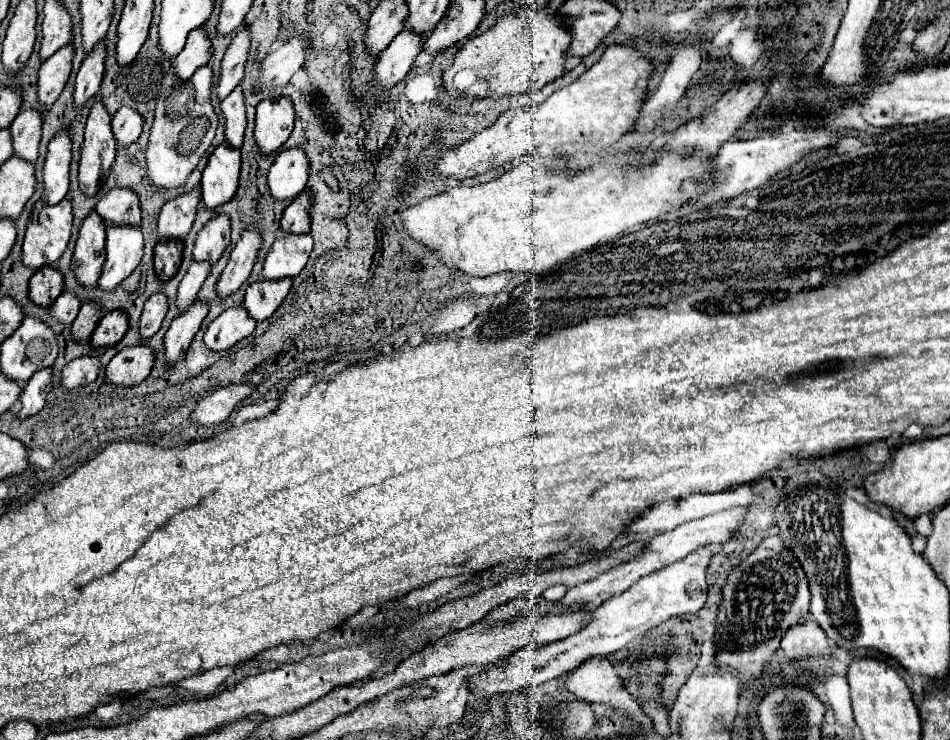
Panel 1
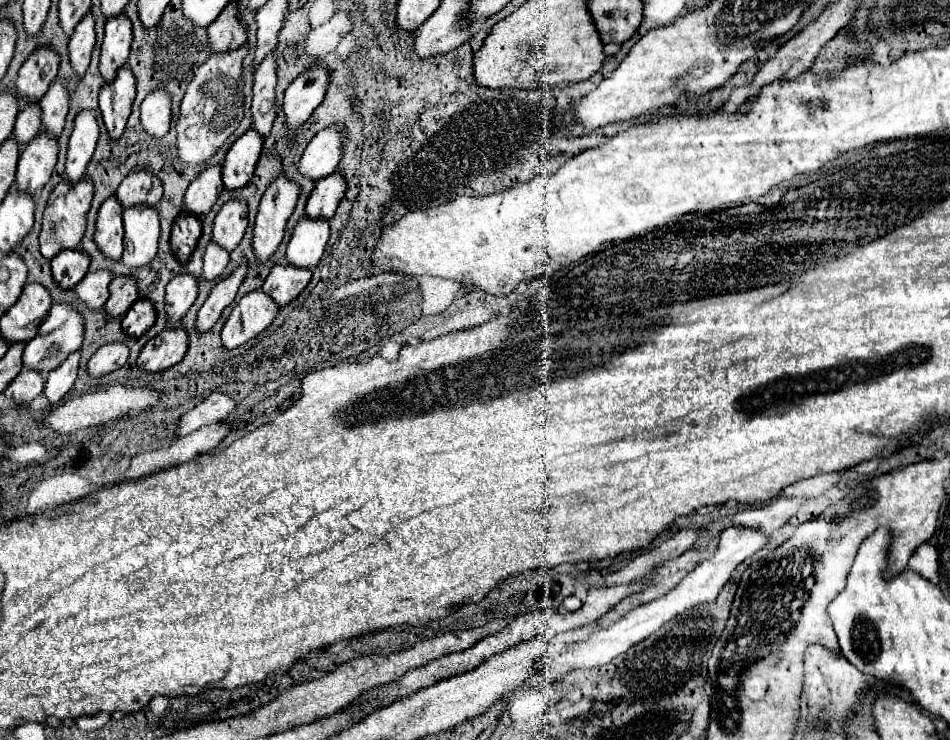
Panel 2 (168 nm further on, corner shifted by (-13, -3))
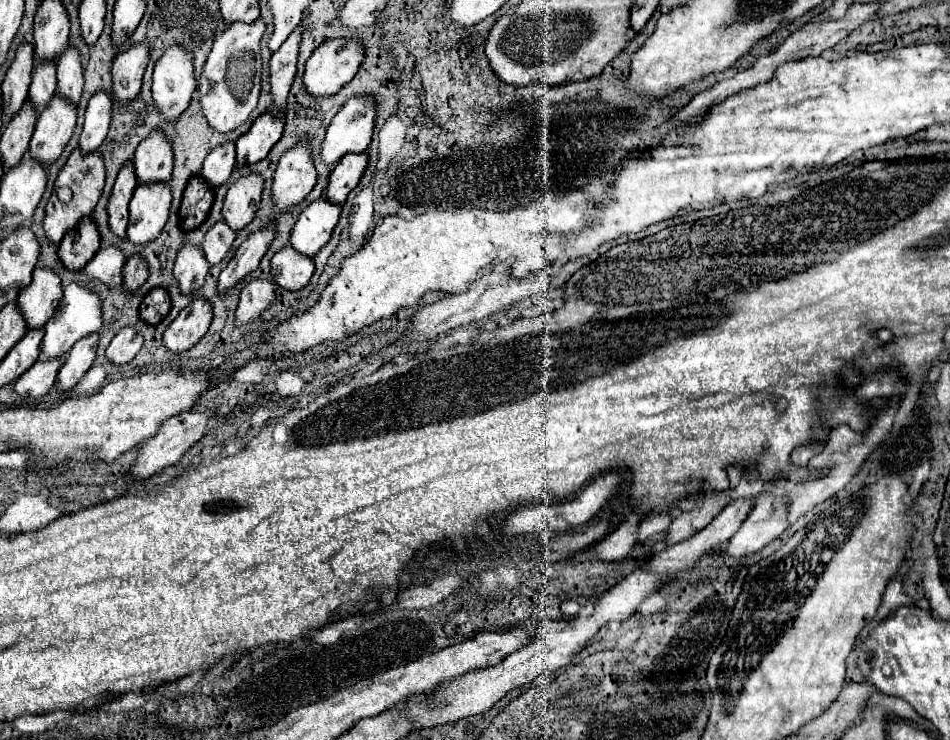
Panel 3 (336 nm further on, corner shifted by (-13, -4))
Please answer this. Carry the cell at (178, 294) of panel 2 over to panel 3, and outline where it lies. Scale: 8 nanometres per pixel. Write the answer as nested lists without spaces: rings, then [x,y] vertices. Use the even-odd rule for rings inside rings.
[[[185,245],[185,249],[179,251],[179,255],[175,259],[173,275],[175,275],[175,279],[179,283],[179,291],[183,295],[191,295],[205,285],[205,275],[209,271],[209,263],[203,257],[205,255],[203,255],[201,247]]]

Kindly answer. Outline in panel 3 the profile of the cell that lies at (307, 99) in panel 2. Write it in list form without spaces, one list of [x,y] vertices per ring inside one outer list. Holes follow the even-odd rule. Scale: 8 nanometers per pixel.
[[[325,41],[307,59],[303,87],[311,97],[329,97],[349,83],[363,61],[363,49],[357,41]]]

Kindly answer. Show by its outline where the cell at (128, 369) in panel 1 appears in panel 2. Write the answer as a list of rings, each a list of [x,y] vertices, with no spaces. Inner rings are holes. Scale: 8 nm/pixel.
[[[183,328],[163,330],[143,346],[137,358],[137,366],[147,372],[167,370],[183,360],[187,346],[189,346],[189,336]]]

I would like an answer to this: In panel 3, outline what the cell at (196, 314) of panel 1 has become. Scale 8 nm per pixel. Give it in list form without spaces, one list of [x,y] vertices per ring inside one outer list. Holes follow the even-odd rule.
[[[273,225],[267,229],[261,229],[249,235],[249,239],[237,249],[235,257],[227,263],[227,267],[219,275],[217,289],[221,297],[225,297],[229,289],[233,289],[241,279],[245,279],[249,273],[253,273],[259,267],[261,257],[265,255],[269,243],[273,241],[273,231],[275,231]]]

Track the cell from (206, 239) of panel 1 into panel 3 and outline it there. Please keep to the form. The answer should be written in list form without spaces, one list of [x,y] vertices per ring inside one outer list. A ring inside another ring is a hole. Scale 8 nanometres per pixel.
[[[253,173],[241,177],[233,187],[229,187],[221,215],[233,231],[241,231],[253,221],[257,203],[261,199],[261,189],[263,189],[263,179]]]

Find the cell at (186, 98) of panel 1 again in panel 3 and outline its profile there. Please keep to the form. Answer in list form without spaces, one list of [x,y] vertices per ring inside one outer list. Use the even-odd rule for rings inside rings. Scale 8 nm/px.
[[[255,21],[251,25],[247,23],[233,23],[229,25],[213,43],[213,49],[205,61],[201,79],[199,79],[199,105],[201,111],[209,123],[209,127],[213,131],[219,133],[229,133],[233,129],[237,129],[241,123],[247,121],[249,113],[257,107],[257,97],[259,97],[259,89],[261,89],[261,49],[259,49],[259,41],[265,33],[265,23],[263,21]]]

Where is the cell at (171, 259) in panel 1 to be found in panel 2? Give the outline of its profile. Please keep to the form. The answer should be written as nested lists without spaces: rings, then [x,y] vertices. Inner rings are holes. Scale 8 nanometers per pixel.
[[[179,214],[173,222],[173,232],[171,232],[173,254],[181,262],[187,262],[197,246],[199,236],[201,236],[201,218],[185,218],[185,214]]]

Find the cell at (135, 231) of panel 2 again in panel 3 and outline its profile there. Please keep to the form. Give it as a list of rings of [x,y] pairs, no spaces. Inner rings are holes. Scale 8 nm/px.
[[[167,183],[137,185],[129,203],[127,239],[133,245],[147,245],[165,227],[169,219],[171,195]]]

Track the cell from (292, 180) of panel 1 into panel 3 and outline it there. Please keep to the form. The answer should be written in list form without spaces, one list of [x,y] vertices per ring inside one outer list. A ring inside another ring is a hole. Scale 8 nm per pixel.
[[[351,97],[333,117],[321,143],[321,161],[333,167],[347,153],[363,153],[373,135],[375,107],[371,97]]]

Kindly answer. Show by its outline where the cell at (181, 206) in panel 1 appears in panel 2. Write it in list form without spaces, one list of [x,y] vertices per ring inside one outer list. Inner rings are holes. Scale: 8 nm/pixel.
[[[219,162],[217,166],[209,166],[195,178],[195,182],[189,186],[189,190],[185,194],[185,202],[183,202],[185,212],[203,216],[211,210],[211,206],[217,202],[217,198],[223,190],[221,166],[223,166],[223,162]]]

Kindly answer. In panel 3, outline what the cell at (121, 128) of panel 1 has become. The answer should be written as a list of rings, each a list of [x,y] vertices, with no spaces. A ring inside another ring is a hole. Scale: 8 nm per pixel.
[[[173,45],[163,53],[153,71],[151,93],[155,107],[169,123],[175,123],[187,109],[193,91],[195,77],[189,51]]]

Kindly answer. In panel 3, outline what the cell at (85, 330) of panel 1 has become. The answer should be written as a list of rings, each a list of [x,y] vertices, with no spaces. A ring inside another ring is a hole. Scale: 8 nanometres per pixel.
[[[129,257],[123,267],[123,289],[127,293],[135,293],[147,279],[147,263],[141,257]]]

